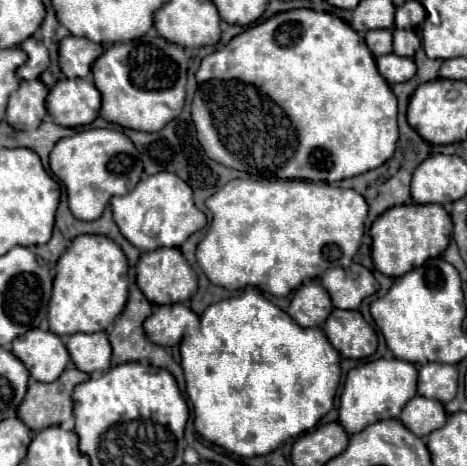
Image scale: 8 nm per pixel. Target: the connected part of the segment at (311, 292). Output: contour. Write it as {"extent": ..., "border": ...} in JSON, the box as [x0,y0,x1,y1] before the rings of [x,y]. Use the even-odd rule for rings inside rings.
{"extent":[288,281,332,327],"border":[[[306,281],[294,293],[288,313],[302,327],[320,327],[332,311],[332,301],[318,281]]]}

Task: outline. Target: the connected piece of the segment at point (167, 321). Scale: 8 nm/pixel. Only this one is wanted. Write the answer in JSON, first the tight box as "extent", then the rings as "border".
{"extent":[144,305,200,347],"border":[[[154,305],[153,312],[144,321],[146,337],[162,347],[172,347],[182,341],[184,335],[198,331],[200,317],[186,305]]]}

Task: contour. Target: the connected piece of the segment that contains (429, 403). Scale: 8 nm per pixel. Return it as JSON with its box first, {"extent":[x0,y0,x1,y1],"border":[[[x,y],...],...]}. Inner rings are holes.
{"extent":[400,395,446,437],"border":[[[416,395],[402,409],[400,421],[416,437],[426,437],[434,429],[440,429],[446,423],[446,411],[444,411],[444,405],[440,401]]]}

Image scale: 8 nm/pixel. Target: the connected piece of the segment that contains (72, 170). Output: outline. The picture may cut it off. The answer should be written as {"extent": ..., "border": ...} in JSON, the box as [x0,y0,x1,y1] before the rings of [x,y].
{"extent":[50,129,142,221],"border":[[[88,129],[64,137],[54,145],[50,153],[50,169],[66,187],[72,215],[80,221],[94,221],[102,215],[110,197],[126,195],[130,191],[130,181],[132,189],[136,187],[142,175],[142,159],[134,143],[122,131]]]}

